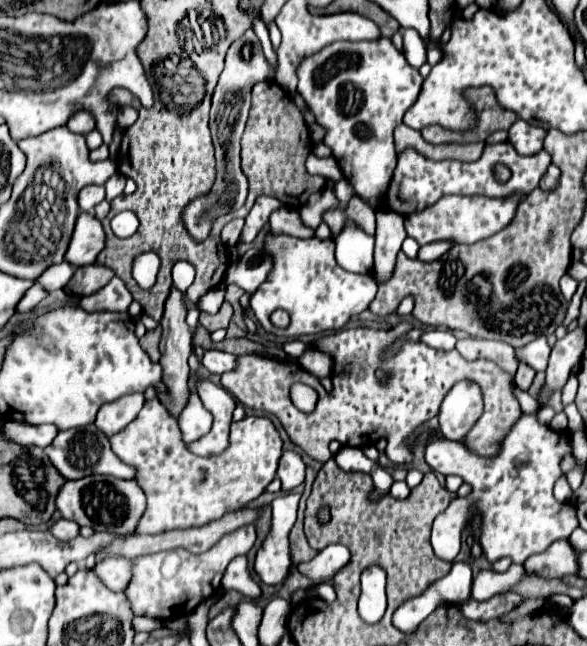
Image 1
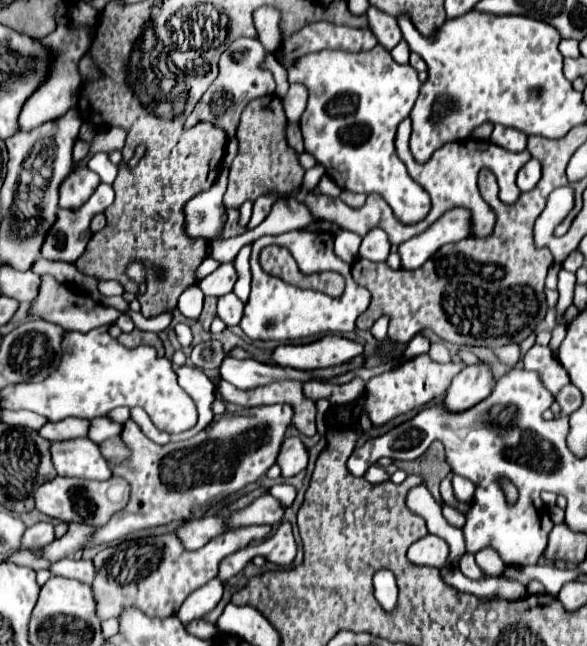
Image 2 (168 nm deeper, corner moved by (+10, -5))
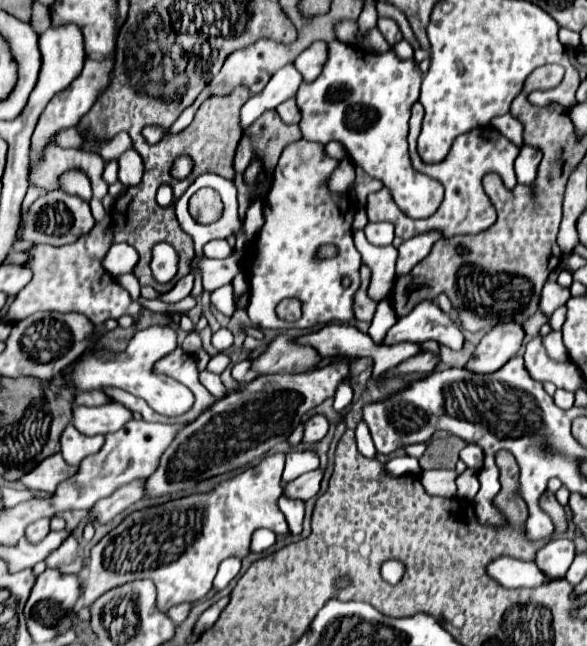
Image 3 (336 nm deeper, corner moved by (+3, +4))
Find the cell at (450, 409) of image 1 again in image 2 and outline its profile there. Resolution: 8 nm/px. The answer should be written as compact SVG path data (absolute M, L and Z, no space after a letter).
M480 361L476 365L466 365L450 383L444 403L450 411L464 411L486 399L494 387L492 365L488 361Z

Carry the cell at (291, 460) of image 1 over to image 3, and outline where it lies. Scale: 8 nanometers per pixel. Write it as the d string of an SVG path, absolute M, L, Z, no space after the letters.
M321 414L311 416L303 428L303 444L317 444L319 440L325 438L327 430L329 430L329 422L325 416Z

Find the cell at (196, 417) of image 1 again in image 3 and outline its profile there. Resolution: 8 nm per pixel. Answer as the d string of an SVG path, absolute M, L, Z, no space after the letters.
M149 326L145 330L139 330L135 334L135 338L130 340L127 348L122 352L122 355L117 352L111 352L107 348L101 348L95 344L99 344L103 330L95 328L95 336L91 336L89 340L89 348L73 362L69 364L63 372L59 372L55 378L51 378L47 382L47 388L51 392L61 392L63 388L75 388L79 392L91 392L91 390L105 390L105 388L119 388L125 390L129 394L141 396L147 400L147 404L169 418L181 416L187 410L191 410L195 396L193 392L179 384L177 380L165 376L165 374L155 374L155 364L165 358L167 354L171 354L177 348L177 334L173 328L169 326Z

